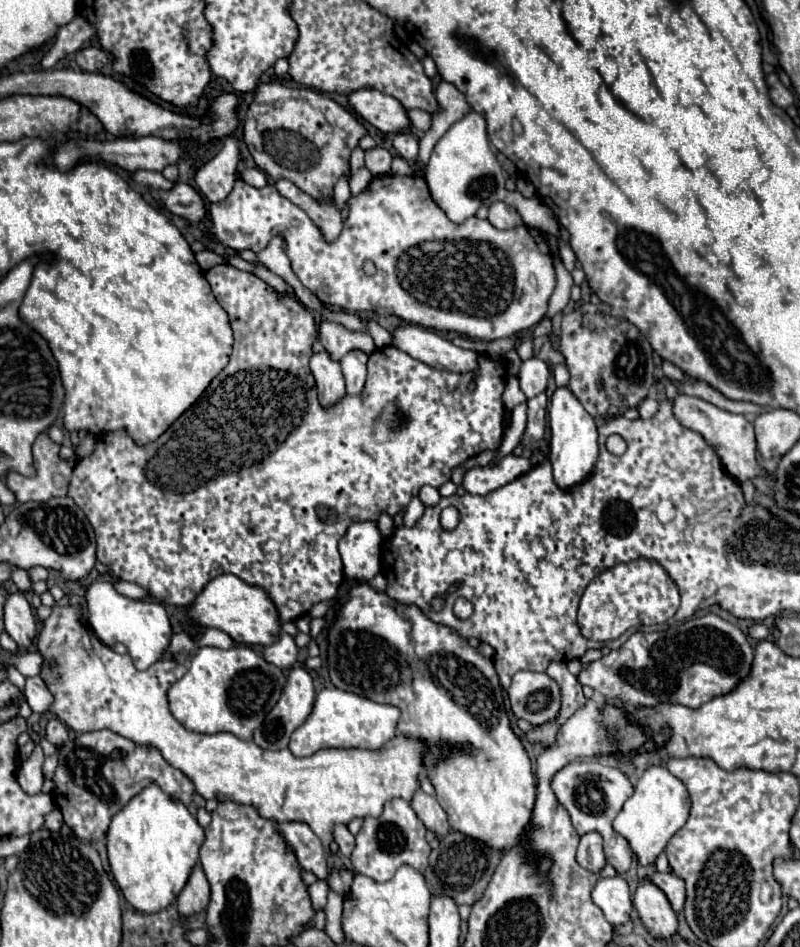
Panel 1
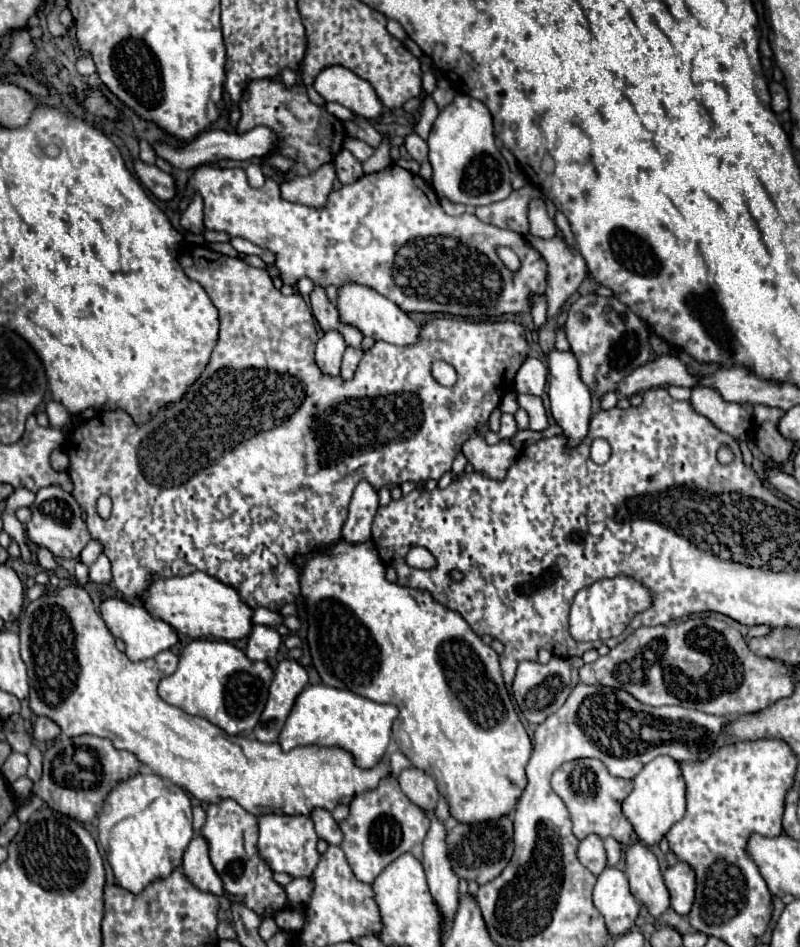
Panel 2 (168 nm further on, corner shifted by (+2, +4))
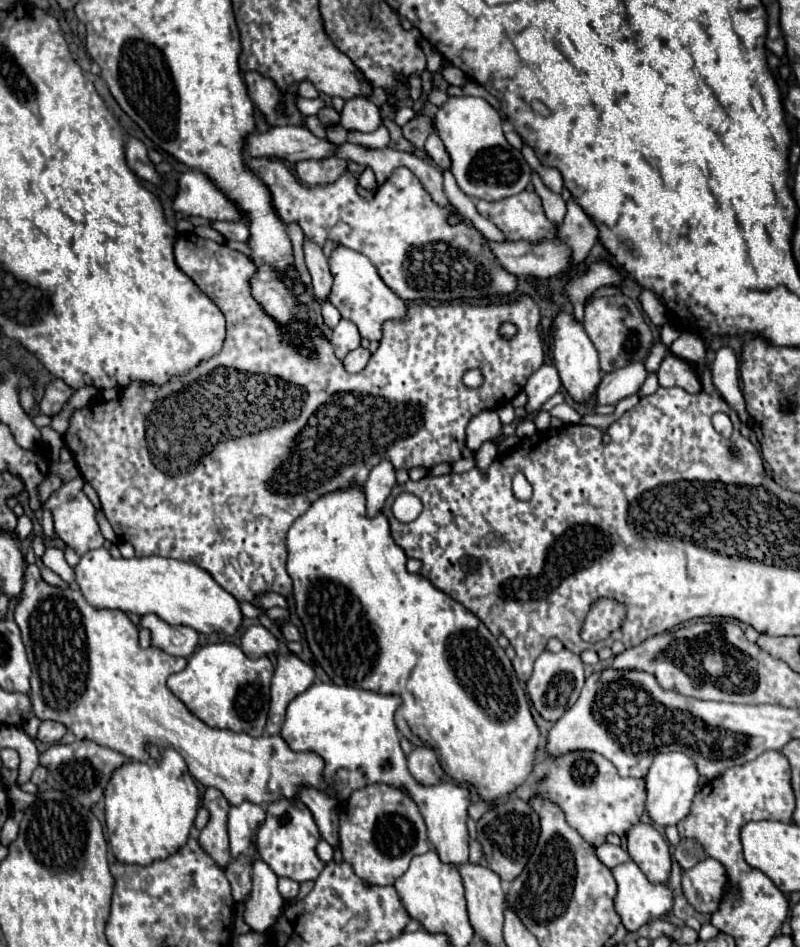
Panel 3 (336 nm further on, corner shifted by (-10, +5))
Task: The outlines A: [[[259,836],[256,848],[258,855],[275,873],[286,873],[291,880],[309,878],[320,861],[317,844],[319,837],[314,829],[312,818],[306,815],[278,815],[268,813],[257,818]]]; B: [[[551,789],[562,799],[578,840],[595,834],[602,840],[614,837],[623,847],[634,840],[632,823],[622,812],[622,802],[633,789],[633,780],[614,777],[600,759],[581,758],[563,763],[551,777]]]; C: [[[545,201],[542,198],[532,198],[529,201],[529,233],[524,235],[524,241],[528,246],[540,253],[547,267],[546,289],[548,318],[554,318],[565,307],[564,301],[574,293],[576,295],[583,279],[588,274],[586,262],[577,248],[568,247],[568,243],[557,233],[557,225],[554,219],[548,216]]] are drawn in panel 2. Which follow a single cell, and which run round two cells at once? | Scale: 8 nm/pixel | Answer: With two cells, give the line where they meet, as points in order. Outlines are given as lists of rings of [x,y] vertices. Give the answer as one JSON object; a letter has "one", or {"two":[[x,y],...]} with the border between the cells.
{"A":"one","B":"one","C":{"two":[[529,233],[542,238],[550,238],[555,235]]}}

